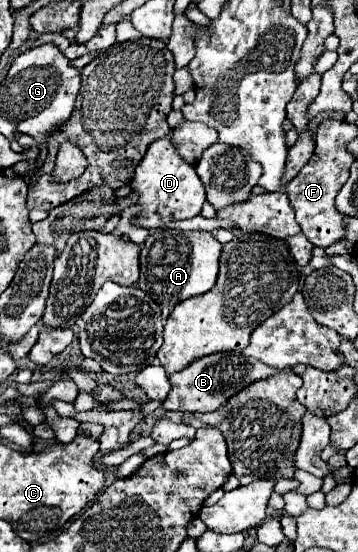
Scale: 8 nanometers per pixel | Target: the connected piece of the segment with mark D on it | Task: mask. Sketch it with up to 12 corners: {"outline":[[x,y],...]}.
{"outline":[[172,136],[136,166],[134,224],[194,218],[206,200]]}

